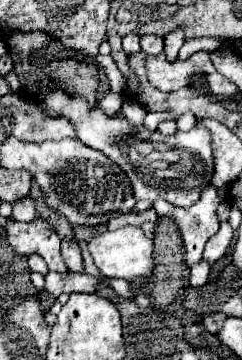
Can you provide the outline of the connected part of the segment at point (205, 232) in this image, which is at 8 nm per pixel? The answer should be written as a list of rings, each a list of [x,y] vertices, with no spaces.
[[[207,186],[203,190],[199,202],[193,204],[191,208],[175,208],[173,204],[169,204],[165,200],[153,202],[153,208],[159,216],[171,218],[173,222],[177,222],[177,228],[179,228],[179,234],[183,240],[183,248],[185,248],[187,266],[201,262],[201,254],[203,254],[207,240],[213,234],[217,234],[219,220],[215,216],[215,210],[217,210],[219,202],[221,200],[217,196],[215,186]]]

